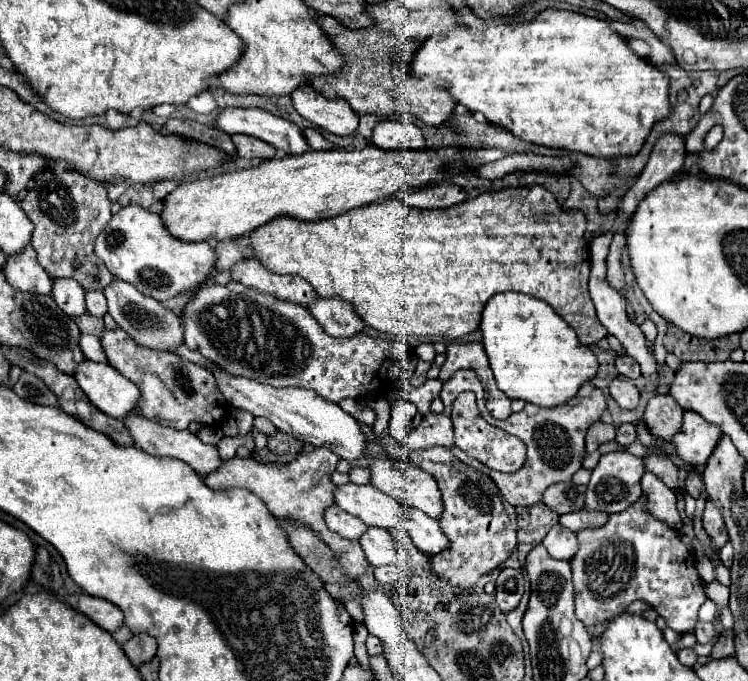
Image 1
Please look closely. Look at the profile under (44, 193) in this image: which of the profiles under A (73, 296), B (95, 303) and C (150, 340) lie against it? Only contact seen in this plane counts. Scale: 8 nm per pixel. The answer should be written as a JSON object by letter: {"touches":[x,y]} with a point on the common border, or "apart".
{"A":{"touches":[73,280]},"B":{"touches":[95,290]},"C":{"touches":[109,285]}}

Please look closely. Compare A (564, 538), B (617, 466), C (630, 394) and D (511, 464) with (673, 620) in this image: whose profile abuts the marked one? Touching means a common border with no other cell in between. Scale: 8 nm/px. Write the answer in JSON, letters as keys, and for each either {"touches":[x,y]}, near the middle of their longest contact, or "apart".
{"A":{"touches":[578,547]},"B":{"touches":[629,507]},"C":"apart","D":"apart"}

